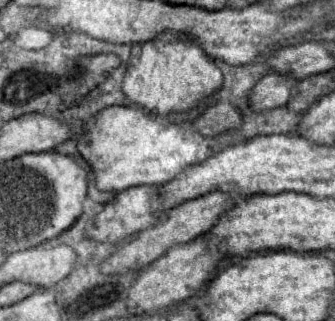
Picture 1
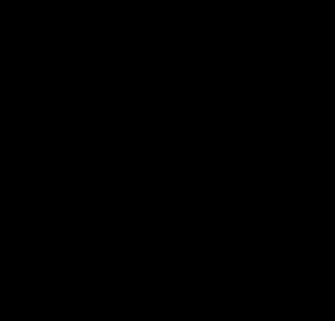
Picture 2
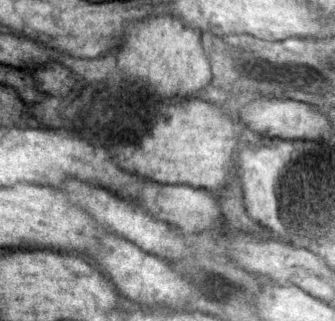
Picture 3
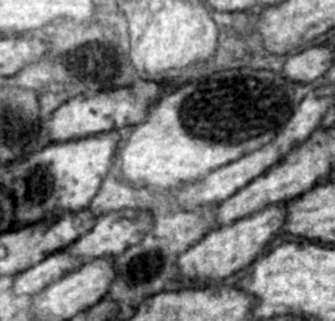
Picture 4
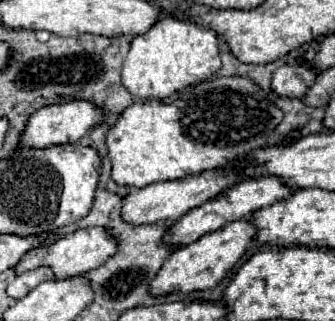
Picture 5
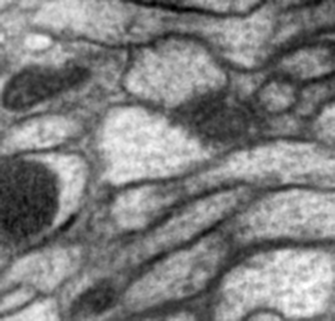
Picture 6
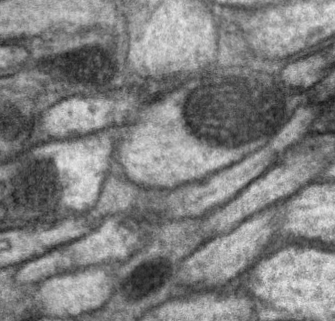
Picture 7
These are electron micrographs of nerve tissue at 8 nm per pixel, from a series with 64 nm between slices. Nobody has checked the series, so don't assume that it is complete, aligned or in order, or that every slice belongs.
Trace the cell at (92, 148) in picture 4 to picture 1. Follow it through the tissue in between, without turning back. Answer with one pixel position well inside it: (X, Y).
(21, 204)

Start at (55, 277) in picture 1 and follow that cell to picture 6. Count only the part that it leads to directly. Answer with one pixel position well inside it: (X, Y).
(49, 270)

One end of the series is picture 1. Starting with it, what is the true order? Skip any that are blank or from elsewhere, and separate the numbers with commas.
1, 6, 3, 5, 7, 4

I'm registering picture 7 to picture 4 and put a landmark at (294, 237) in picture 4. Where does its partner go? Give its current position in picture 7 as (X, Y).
(294, 238)

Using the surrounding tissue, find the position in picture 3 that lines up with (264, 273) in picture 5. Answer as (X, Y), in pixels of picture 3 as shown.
(73, 278)

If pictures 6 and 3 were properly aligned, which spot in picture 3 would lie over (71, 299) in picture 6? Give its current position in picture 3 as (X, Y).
(257, 291)

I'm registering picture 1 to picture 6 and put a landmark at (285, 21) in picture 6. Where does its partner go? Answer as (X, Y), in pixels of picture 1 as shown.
(292, 17)

